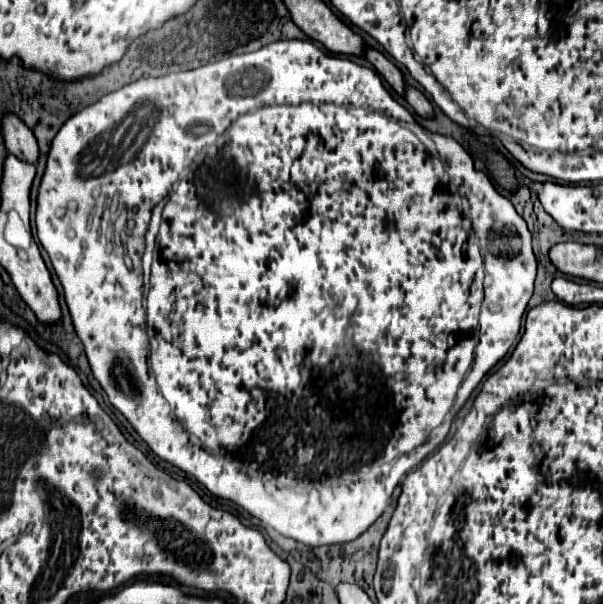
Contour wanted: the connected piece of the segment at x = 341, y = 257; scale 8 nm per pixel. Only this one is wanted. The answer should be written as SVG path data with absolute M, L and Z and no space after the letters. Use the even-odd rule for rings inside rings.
M290 39L290 41L278 41L274 45L266 45L254 53L246 53L246 55L234 55L234 57L226 57L222 61L214 61L190 71L180 71L180 73L168 73L164 77L148 77L148 79L138 79L114 93L104 95L100 101L96 101L94 105L82 109L80 113L76 113L74 117L70 117L62 129L58 131L58 135L52 141L50 147L50 155L48 155L48 165L46 165L46 173L42 177L40 183L40 191L38 191L38 207L36 207L36 231L38 231L38 239L42 243L42 247L48 251L50 261L54 265L54 271L64 287L64 299L66 305L70 309L72 321L74 321L74 329L80 335L90 367L92 367L92 375L94 379L102 385L102 389L106 391L110 403L130 421L130 425L136 429L136 433L150 445L150 449L164 461L172 463L174 467L182 469L184 473L192 475L194 479L198 479L202 485L206 485L206 489L210 493L214 493L220 499L228 499L234 501L236 505L244 507L250 515L254 515L256 519L260 519L264 525L276 529L280 535L284 537L292 537L298 543L310 545L310 547L318 547L318 545L334 545L334 543L348 543L356 537L360 537L384 511L394 487L400 483L400 479L418 463L424 461L426 455L430 455L448 435L453 419L455 418L460 407L466 403L466 399L472 395L472 391L476 389L476 385L484 379L484 375L508 353L508 349L514 345L518 331L520 331L520 321L522 315L526 311L526 305L532 297L534 291L534 279L536 279L536 267L538 261L532 253L532 237L530 231L526 227L526 221L516 213L516 209L512 207L510 199L502 197L492 181L488 179L486 173L476 171L472 157L462 149L462 145L458 141L454 141L452 137L444 137L444 135L434 135L426 131L415 119L415 116L408 113L398 101L392 99L392 95L384 89L382 79L378 77L378 73L374 73L368 67L356 65L354 61L346 59L346 57L336 57L336 55L328 55L324 51L320 51L316 45L312 45L310 41L298 41L298 39ZM166 195L168 203L162 215L159 232L157 235L157 250L151 265L151 287L146 298L146 311L144 308L144 283L142 277L142 267L140 267L140 259L144 253L144 235L150 223L150 213L146 213L146 207L140 207L140 211L136 213L136 227L132 237L126 237L126 233L122 233L122 227L118 225L116 217L118 213L122 213L122 209L126 209L126 205L130 205L130 209L138 209L138 205L150 205L150 209L162 201ZM472 331L478 331L478 347L472 341Z

